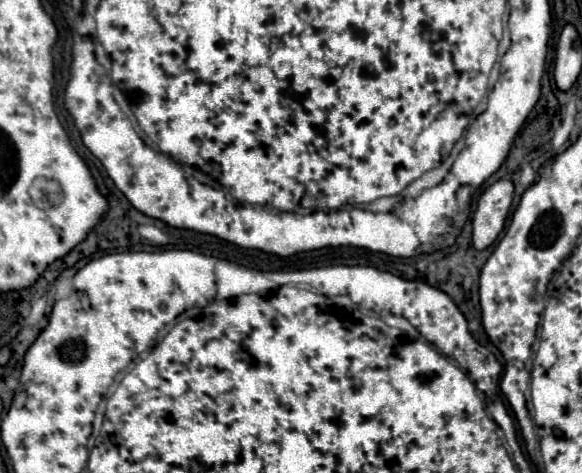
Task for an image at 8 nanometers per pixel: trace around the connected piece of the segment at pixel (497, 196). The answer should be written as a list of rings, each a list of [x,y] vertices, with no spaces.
[[[497,180],[481,196],[473,216],[473,246],[485,250],[501,234],[513,202],[513,182]]]

